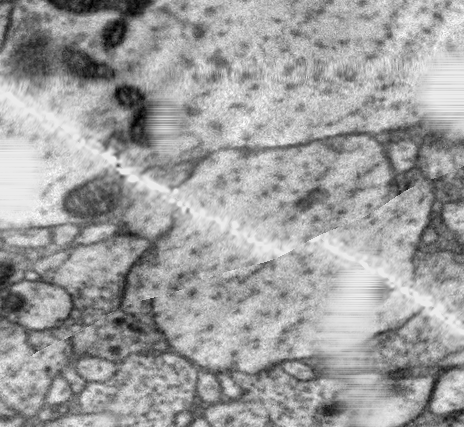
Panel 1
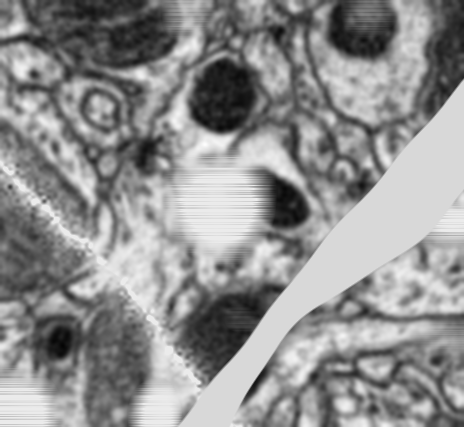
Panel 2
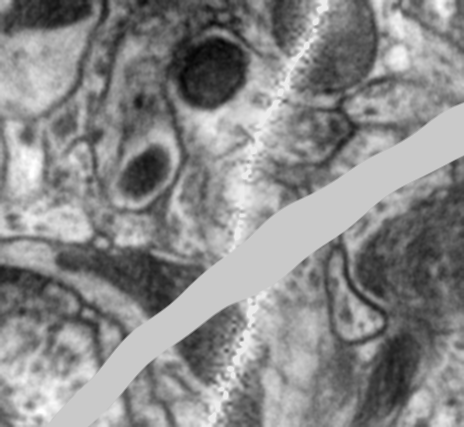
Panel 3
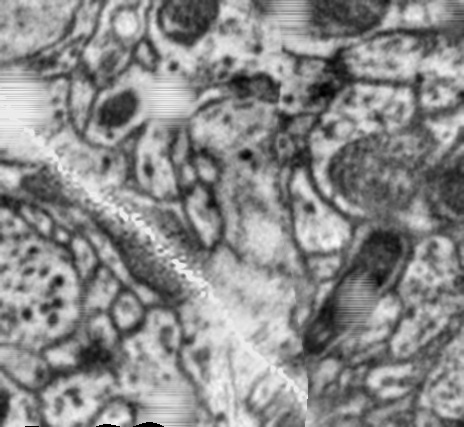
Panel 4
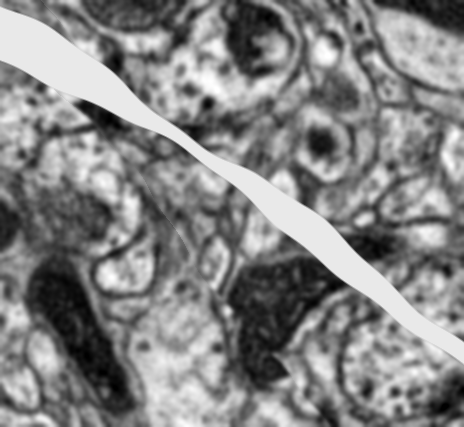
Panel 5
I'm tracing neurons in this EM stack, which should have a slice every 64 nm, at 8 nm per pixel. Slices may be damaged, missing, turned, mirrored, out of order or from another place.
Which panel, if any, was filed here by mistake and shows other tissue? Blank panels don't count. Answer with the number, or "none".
1

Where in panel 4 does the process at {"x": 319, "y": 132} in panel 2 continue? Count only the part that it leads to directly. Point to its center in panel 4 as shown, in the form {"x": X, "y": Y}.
{"x": 82, "y": 97}

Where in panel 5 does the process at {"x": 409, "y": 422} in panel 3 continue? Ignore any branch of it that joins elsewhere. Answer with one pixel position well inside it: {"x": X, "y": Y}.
{"x": 41, "y": 352}

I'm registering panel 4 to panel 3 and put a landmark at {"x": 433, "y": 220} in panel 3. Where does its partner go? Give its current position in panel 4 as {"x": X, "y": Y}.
{"x": 402, "y": 135}

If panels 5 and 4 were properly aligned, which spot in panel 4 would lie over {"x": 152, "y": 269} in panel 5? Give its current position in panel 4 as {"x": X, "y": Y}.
{"x": 296, "y": 226}

